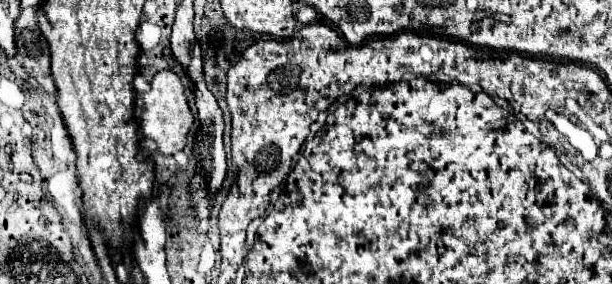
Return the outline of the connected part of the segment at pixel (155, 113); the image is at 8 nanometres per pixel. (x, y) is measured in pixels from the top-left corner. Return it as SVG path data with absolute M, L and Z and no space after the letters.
M171 70L157 72L149 84L149 92L137 94L137 108L139 108L139 104L141 104L141 112L137 116L137 124L139 124L141 136L155 140L157 150L165 156L183 150L187 132L193 126L193 114L187 104L185 90L183 90L179 76L175 76Z

